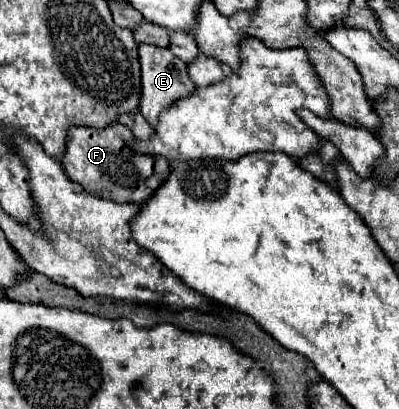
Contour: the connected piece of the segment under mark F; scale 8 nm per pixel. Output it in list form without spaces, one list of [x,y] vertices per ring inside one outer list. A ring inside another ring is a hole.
[[[117,121],[103,131],[75,127],[67,137],[67,151],[61,159],[61,165],[71,181],[77,181],[83,185],[83,189],[87,189],[87,193],[95,197],[103,197],[115,203],[145,203],[167,181],[171,165],[169,161],[163,161],[163,157],[155,159],[137,155],[127,141],[133,141],[133,135]]]

